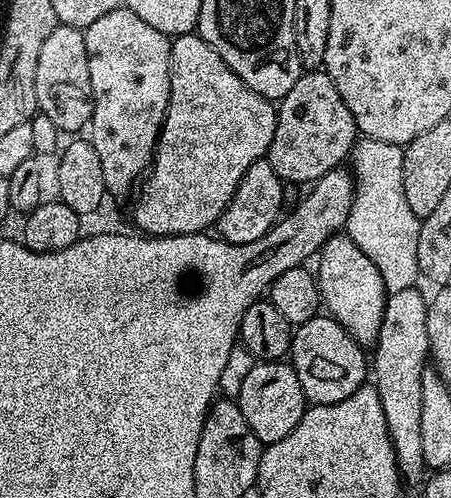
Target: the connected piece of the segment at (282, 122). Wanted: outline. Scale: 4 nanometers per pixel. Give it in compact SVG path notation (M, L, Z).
M324 70L302 71L300 78L276 105L277 121L267 153L269 164L286 185L312 185L327 173L340 169L358 139L357 124L347 102L339 98L335 82Z

